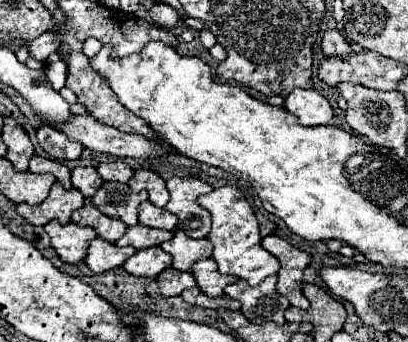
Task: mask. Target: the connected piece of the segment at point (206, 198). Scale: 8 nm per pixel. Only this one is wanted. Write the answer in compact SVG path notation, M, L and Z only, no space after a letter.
M234 186L216 188L210 194L200 196L198 204L212 214L212 230L210 230L208 238L214 244L212 258L218 264L218 272L232 274L236 278L246 280L250 286L256 286L266 276L276 274L280 270L280 262L268 250L262 248L258 220L238 188L234 188Z

